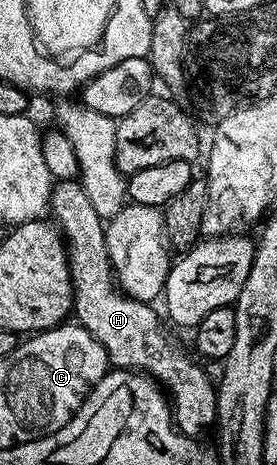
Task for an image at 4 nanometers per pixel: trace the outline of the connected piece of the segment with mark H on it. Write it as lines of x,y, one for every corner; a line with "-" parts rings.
77,179
57,181
52,191
50,191
48,212
58,231
61,232
62,238
66,242
66,253
70,256
70,277
74,287
72,312
76,317
77,323
81,324
84,330
88,330
88,334
92,334
92,338
96,338
96,342
100,342
100,346
108,354
111,365
115,369
133,370
149,374
153,379
157,380
168,397
168,403
172,409
174,427
184,436
202,438
198,436
204,435
209,428
211,431
218,419
218,394
215,381
212,376
210,380
209,374
197,364
199,361
189,351
186,353
162,329
163,317
160,312
160,317
158,317
158,312
154,309
155,305
153,303
125,295
122,289
119,288
114,275
114,267
108,258
106,224
100,218
100,214
96,214
95,208
92,207
92,201
89,200
86,191
82,189
81,183

